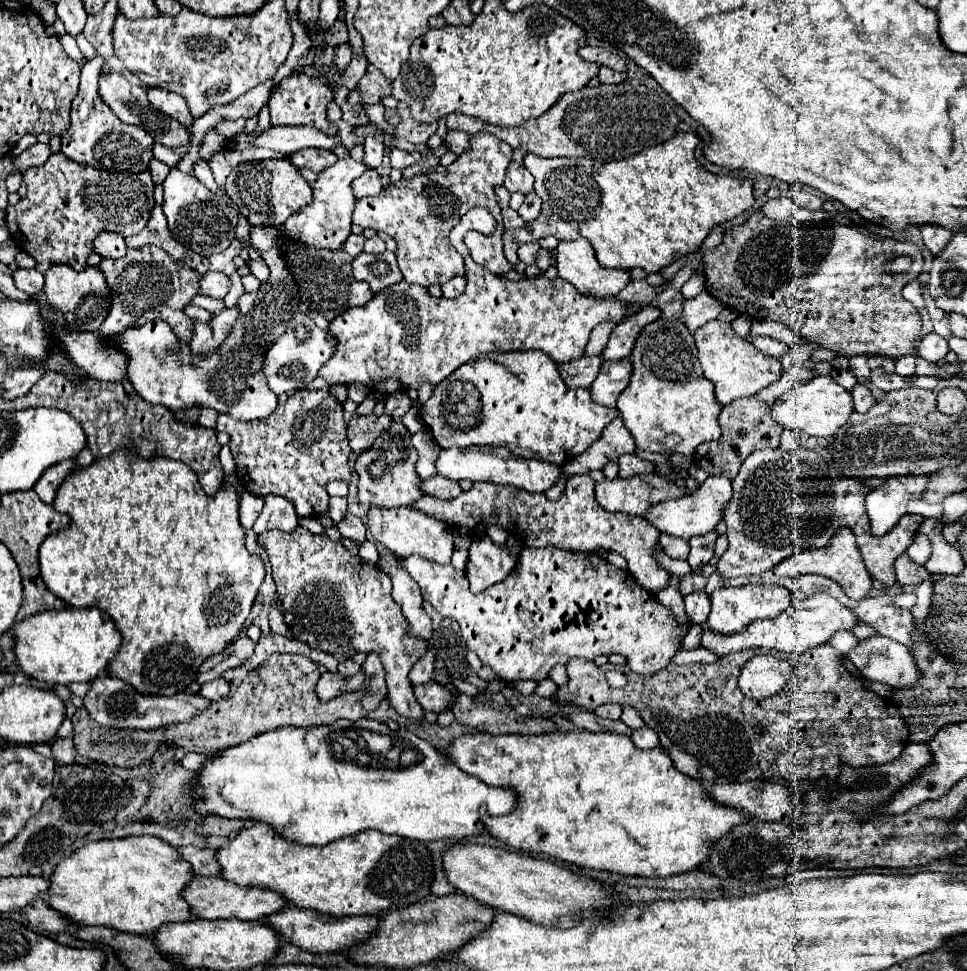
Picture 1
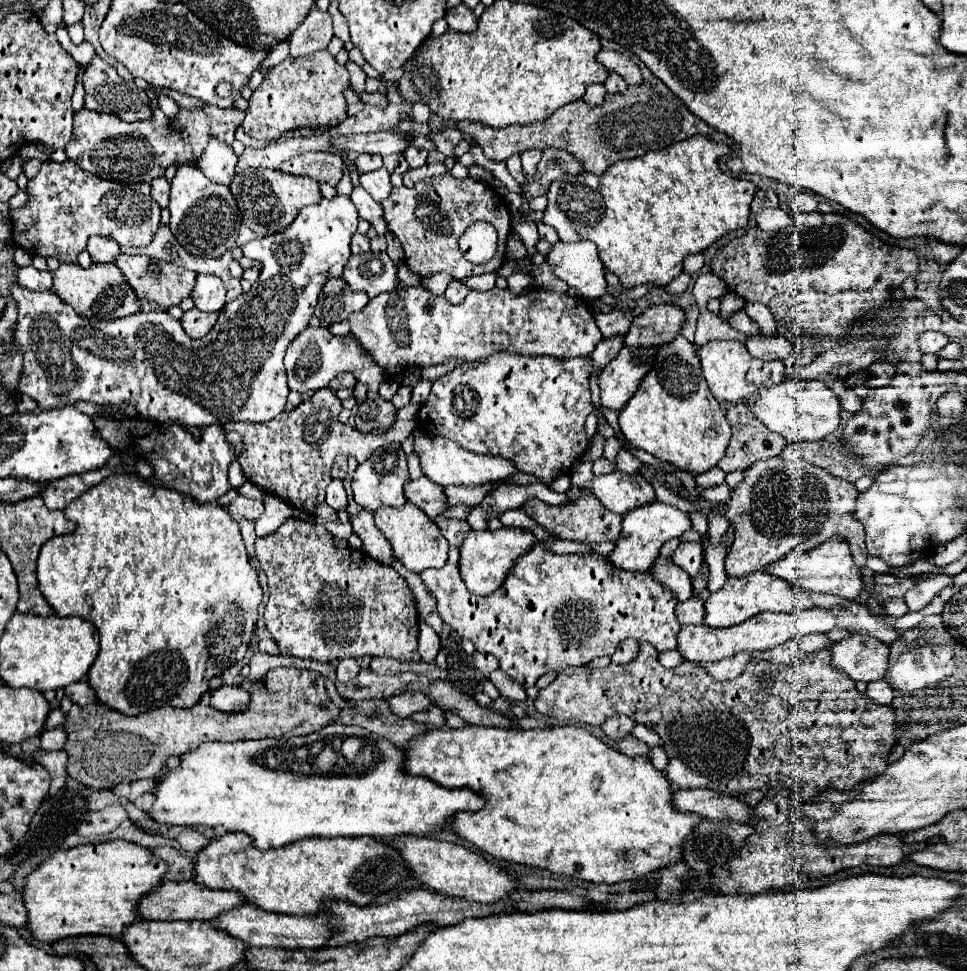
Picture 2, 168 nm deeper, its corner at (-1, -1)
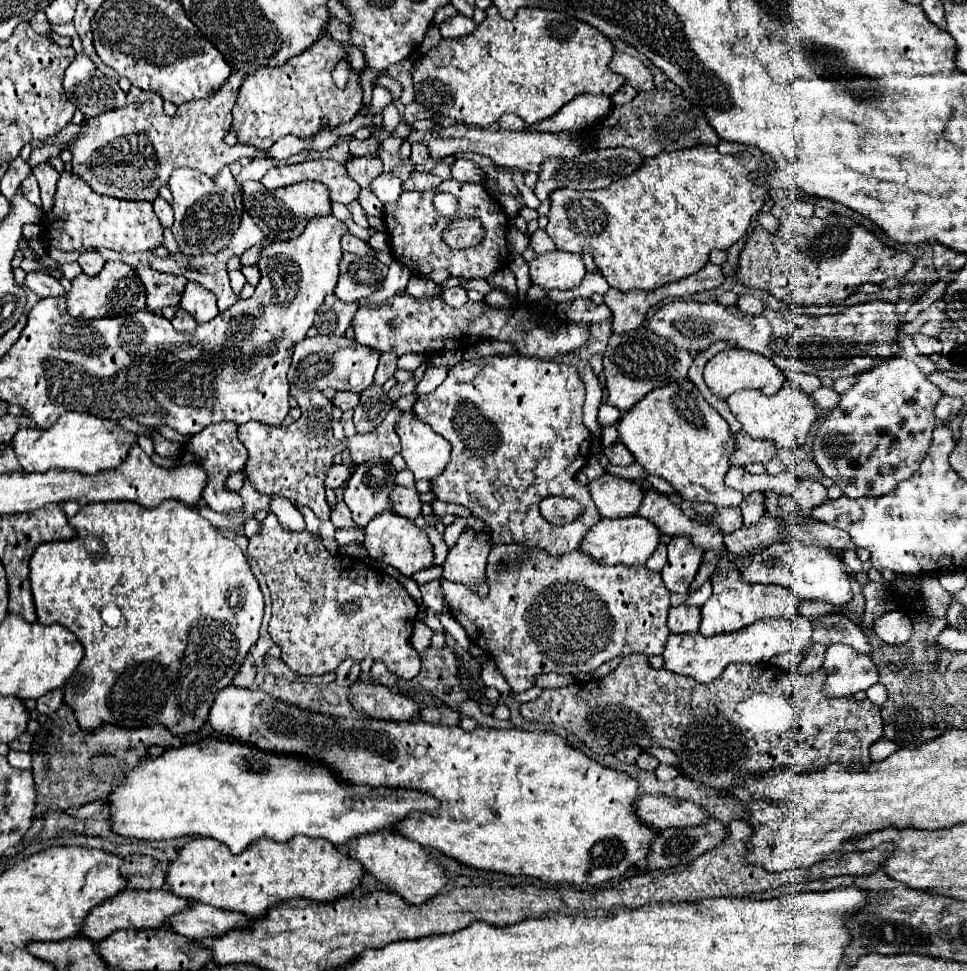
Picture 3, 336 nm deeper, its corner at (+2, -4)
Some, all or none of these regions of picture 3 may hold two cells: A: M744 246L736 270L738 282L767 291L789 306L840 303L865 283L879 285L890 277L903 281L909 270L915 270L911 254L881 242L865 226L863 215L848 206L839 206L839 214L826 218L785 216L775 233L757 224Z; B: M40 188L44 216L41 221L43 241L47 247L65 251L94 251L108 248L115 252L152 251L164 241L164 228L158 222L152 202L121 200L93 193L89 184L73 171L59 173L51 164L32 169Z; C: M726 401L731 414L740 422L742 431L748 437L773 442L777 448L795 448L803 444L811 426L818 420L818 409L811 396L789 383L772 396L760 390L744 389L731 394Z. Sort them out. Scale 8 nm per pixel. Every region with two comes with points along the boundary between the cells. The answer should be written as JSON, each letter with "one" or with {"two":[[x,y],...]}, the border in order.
{"A":"one","B":{"two":[[60,173],[55,184],[53,203],[44,212]]},"C":"one"}

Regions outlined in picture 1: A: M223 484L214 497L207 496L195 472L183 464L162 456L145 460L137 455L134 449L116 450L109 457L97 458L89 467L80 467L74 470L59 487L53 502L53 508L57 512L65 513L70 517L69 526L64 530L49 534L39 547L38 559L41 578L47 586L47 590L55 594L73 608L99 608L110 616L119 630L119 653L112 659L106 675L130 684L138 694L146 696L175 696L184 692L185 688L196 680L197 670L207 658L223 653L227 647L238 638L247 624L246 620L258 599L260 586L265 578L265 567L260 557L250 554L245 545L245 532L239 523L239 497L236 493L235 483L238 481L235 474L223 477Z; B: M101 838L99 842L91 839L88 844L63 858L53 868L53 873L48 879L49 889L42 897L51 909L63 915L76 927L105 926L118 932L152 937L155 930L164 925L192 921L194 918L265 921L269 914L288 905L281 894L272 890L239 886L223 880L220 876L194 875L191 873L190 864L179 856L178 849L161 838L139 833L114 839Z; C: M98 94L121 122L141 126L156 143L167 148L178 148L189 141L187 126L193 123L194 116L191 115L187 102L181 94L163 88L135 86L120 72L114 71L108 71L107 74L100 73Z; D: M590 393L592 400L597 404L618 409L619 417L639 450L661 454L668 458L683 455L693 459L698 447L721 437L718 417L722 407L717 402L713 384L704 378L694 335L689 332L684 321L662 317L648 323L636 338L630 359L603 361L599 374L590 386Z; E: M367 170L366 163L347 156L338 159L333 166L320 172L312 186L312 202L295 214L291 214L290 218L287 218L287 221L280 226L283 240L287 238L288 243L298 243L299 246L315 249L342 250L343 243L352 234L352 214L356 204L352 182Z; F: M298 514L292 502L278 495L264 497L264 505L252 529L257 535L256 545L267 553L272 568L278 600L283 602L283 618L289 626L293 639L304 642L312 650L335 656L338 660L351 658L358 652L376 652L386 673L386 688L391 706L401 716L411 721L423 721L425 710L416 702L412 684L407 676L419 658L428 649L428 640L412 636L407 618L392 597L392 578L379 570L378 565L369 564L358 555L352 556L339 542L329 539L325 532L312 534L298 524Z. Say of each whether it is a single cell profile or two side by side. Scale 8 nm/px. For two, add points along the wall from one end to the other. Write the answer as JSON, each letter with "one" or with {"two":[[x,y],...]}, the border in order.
{"A":"one","B":{"two":[[194,876],[186,883],[181,893],[181,896],[187,902],[190,913],[194,917]]},"C":{"two":[[147,88],[145,90],[147,99],[156,109],[163,111],[186,126]]},"D":{"two":[[630,359],[629,361],[632,366],[631,374],[626,387],[616,400],[616,407]]},"E":"one","F":{"two":[[299,526],[290,531],[273,528],[258,534]]}}

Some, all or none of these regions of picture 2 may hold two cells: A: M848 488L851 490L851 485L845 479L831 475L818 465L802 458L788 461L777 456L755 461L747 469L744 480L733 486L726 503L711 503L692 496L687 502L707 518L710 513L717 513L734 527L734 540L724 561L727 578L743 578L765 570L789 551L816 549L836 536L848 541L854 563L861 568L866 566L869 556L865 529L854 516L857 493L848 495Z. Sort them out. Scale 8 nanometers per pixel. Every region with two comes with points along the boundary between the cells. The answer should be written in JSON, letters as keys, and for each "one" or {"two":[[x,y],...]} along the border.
{"A":"one"}

